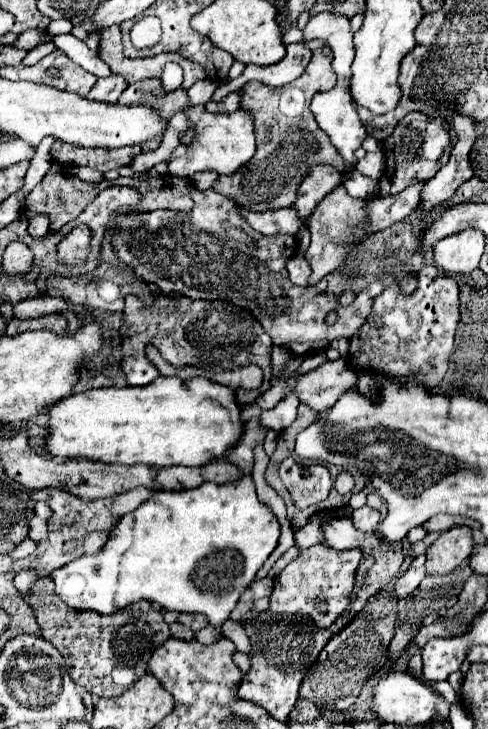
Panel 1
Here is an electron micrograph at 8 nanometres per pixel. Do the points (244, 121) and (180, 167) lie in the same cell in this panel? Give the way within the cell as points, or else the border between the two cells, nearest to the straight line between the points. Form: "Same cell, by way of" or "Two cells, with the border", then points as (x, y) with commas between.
Same cell, by way of (215, 148), (192, 166)

